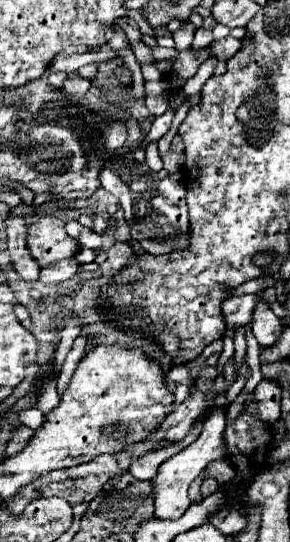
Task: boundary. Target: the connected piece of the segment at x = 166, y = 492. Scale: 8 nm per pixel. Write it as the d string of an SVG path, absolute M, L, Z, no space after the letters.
M221 378L217 380L217 398L215 398L215 408L211 412L211 416L207 418L205 426L203 426L203 432L201 436L189 444L187 448L183 448L179 454L171 456L169 460L165 460L161 466L159 466L159 474L149 480L151 484L151 494L153 494L153 500L155 500L155 516L157 518L179 518L191 504L189 500L189 484L205 470L205 466L213 460L219 460L225 456L225 448L223 448L223 430L225 430L225 410L221 408L225 404L225 384L221 382Z

